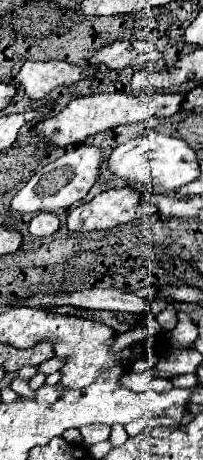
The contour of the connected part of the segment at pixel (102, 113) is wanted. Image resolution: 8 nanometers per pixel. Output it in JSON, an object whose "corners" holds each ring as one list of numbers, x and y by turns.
{"corners":[[100,93,100,95,86,95,72,99,66,109,58,115,48,117,36,125,36,133,44,135,44,139,56,147,66,147,72,143,80,143,90,135,96,135,106,129,114,129,126,123,138,123,154,115,174,115,180,111,184,101,182,93,144,93,144,95,130,95,130,93]]}

